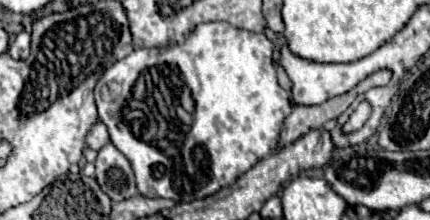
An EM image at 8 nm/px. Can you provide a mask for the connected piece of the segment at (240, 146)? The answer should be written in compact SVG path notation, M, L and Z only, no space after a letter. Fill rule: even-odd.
M208 22L208 24L198 24L186 36L186 40L182 44L170 44L170 46L162 46L162 48L134 48L126 58L118 60L116 64L112 64L102 74L102 78L98 80L98 84L94 88L98 118L108 126L112 144L130 160L134 176L136 176L136 188L142 196L146 196L146 198L170 198L174 202L200 200L200 198L216 194L218 190L222 190L226 186L232 186L258 160L276 152L278 140L280 140L280 130L282 130L284 120L290 114L292 106L290 106L290 94L276 80L276 68L272 64L272 48L274 48L274 44L264 34L234 28L228 22ZM138 80L146 82L146 86L144 88L138 86L138 90L136 90Z

